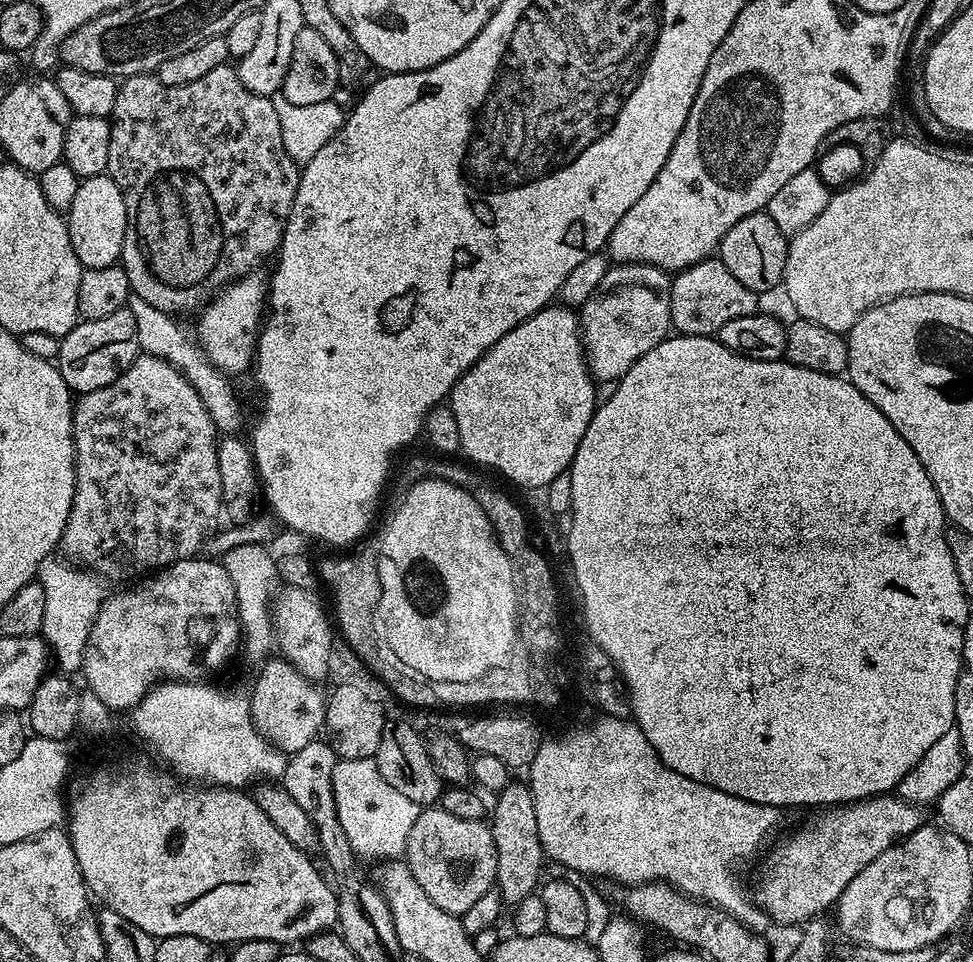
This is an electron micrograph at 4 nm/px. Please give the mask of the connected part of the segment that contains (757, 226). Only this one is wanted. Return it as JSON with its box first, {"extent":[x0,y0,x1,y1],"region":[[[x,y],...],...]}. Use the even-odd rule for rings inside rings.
{"extent":[718,211,789,294],"region":[[[767,211],[755,212],[730,226],[718,249],[718,259],[750,291],[763,294],[771,288],[779,289],[784,282],[789,237],[768,216]]]}

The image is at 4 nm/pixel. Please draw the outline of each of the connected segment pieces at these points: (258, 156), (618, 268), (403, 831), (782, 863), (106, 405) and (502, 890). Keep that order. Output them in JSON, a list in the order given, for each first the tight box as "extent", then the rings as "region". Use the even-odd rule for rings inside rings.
[{"extent":[107,63,302,314],"region":[[[231,63],[217,66],[198,82],[190,82],[186,86],[166,86],[166,82],[162,82],[154,74],[123,77],[116,89],[116,101],[110,123],[112,129],[107,175],[112,177],[118,190],[122,190],[122,198],[126,202],[128,225],[120,260],[128,275],[132,294],[141,296],[150,302],[151,306],[156,306],[158,310],[169,314],[192,311],[195,313],[203,309],[220,289],[233,284],[241,276],[257,271],[261,267],[259,264],[271,252],[273,255],[279,249],[280,240],[284,237],[284,227],[294,206],[294,194],[298,194],[302,168],[292,161],[290,154],[286,154],[286,146],[282,146],[282,125],[278,123],[278,110],[274,110],[272,99],[246,90]]]},{"extent":[579,264,671,382],"region":[[[621,264],[611,267],[598,289],[579,309],[580,338],[593,380],[615,382],[654,346],[669,335],[671,277],[652,264]]]},{"extent":[333,759,422,862],"region":[[[337,759],[333,770],[333,794],[338,819],[357,857],[373,856],[373,861],[387,862],[404,856],[414,818],[418,818],[422,808],[382,778],[375,759]]]},{"extent":[754,794,925,926],"region":[[[885,794],[871,800],[858,800],[847,806],[832,806],[825,816],[796,828],[785,840],[771,845],[772,853],[764,860],[756,876],[754,903],[764,909],[769,921],[801,926],[827,913],[854,878],[878,854],[914,834],[925,823],[915,804],[907,804],[899,795]]]},{"extent":[59,354,222,580],"region":[[[141,354],[133,364],[123,372],[110,386],[102,386],[102,390],[83,393],[75,401],[72,409],[72,433],[74,434],[74,450],[76,451],[76,485],[74,486],[74,502],[70,506],[70,514],[66,518],[66,526],[62,530],[59,551],[71,563],[95,574],[97,577],[109,576],[112,580],[128,580],[131,576],[143,577],[155,573],[159,569],[170,567],[180,560],[199,557],[210,537],[217,531],[220,516],[222,520],[222,478],[218,474],[218,458],[216,446],[218,431],[210,413],[203,405],[202,398],[180,369],[162,357]]]},{"extent":[490,782,546,906],"region":[[[513,782],[495,797],[496,805],[490,808],[490,827],[494,850],[498,858],[495,891],[500,893],[505,905],[514,906],[522,898],[533,895],[541,883],[540,871],[546,865],[544,847],[538,838],[538,818],[534,818],[532,790],[524,782]],[[492,816],[492,820],[491,820]]]}]

